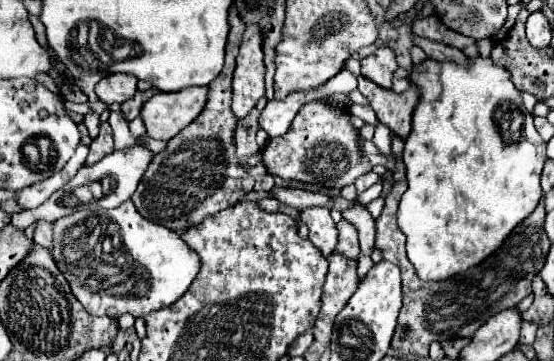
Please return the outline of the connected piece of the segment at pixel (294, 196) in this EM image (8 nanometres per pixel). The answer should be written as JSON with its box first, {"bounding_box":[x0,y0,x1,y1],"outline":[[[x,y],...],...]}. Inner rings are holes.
{"bounding_box":[271,186,335,208],"outline":[[[275,186],[271,190],[271,196],[277,198],[281,204],[291,206],[291,208],[305,208],[305,206],[325,206],[329,204],[333,208],[335,198],[323,192],[309,192],[303,188],[285,188],[285,186]]]}

